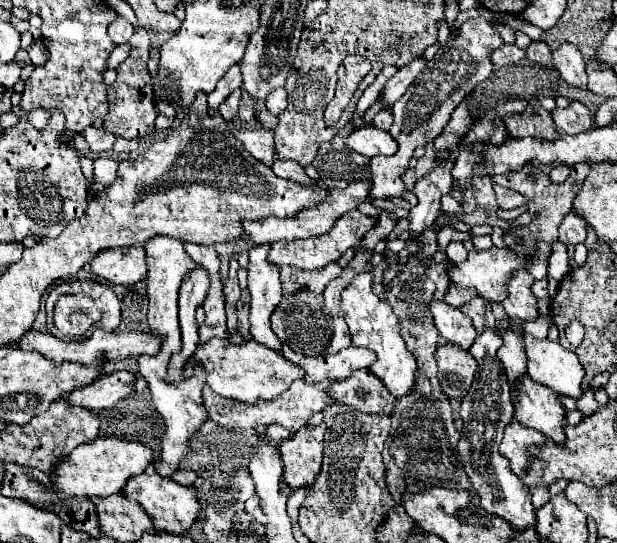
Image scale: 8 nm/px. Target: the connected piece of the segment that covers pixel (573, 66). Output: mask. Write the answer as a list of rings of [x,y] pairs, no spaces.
[[[571,43],[561,45],[557,51],[553,51],[553,61],[557,65],[557,71],[561,73],[561,79],[569,87],[585,89],[587,87],[587,73],[585,73],[585,61],[577,49],[573,49]]]

